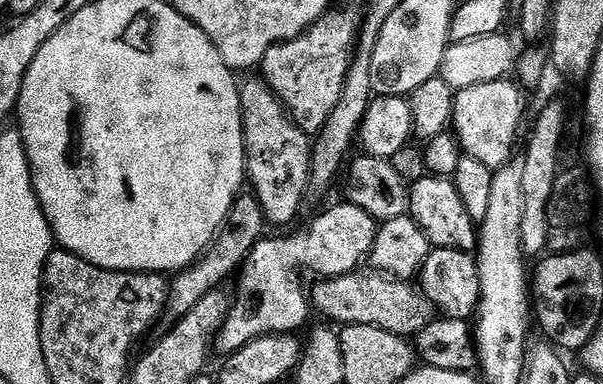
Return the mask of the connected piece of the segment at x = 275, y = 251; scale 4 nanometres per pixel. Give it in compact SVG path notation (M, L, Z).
M268 239L265 240L266 247L265 243L259 246L240 268L242 302L239 305L237 302L236 308L231 310L216 338L217 346L219 343L226 353L237 353L263 337L298 333L310 319L312 303L311 300L310 303L306 300L301 285L294 280L294 271L290 268L291 260L288 258L288 251L285 251L285 241Z

